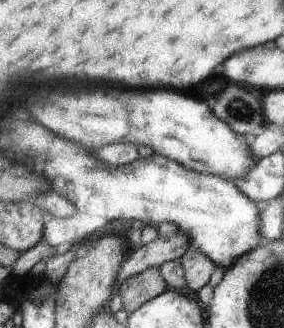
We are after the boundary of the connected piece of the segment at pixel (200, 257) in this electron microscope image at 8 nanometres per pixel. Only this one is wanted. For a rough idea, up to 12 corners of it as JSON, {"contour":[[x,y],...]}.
{"contour":[[195,247],[178,258],[187,287],[197,292],[216,266]]}

